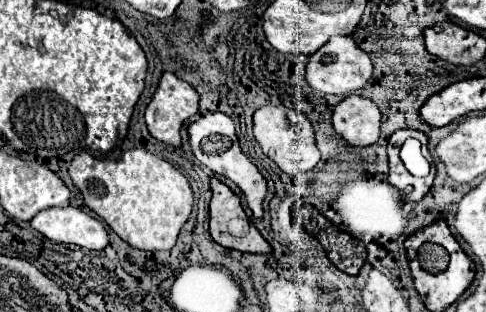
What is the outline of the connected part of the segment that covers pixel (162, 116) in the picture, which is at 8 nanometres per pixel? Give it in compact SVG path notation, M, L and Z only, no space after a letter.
M174 73L160 77L158 89L146 107L146 125L152 137L172 145L182 145L180 129L186 119L198 113L198 93L192 85L178 79Z

